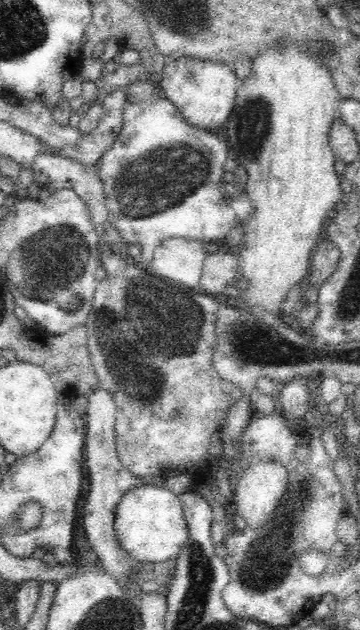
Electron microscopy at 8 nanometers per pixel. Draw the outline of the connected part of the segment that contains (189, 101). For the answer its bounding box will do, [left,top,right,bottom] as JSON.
[158,58,243,130]

